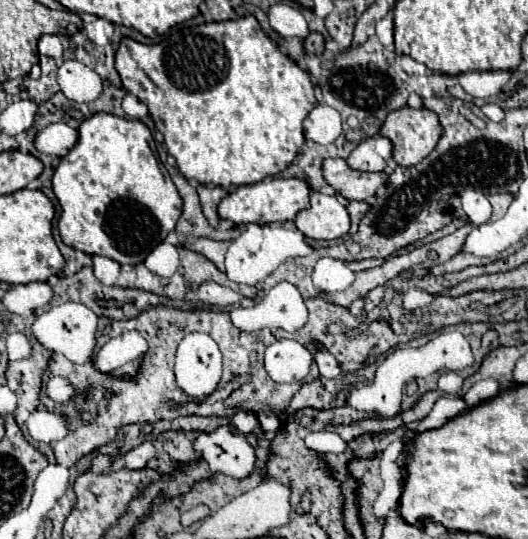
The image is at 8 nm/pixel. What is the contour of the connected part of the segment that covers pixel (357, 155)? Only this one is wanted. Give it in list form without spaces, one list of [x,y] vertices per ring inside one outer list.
[[[378,134],[362,140],[348,156],[348,164],[360,172],[378,172],[384,170],[390,158],[392,158],[392,142],[386,136]]]

